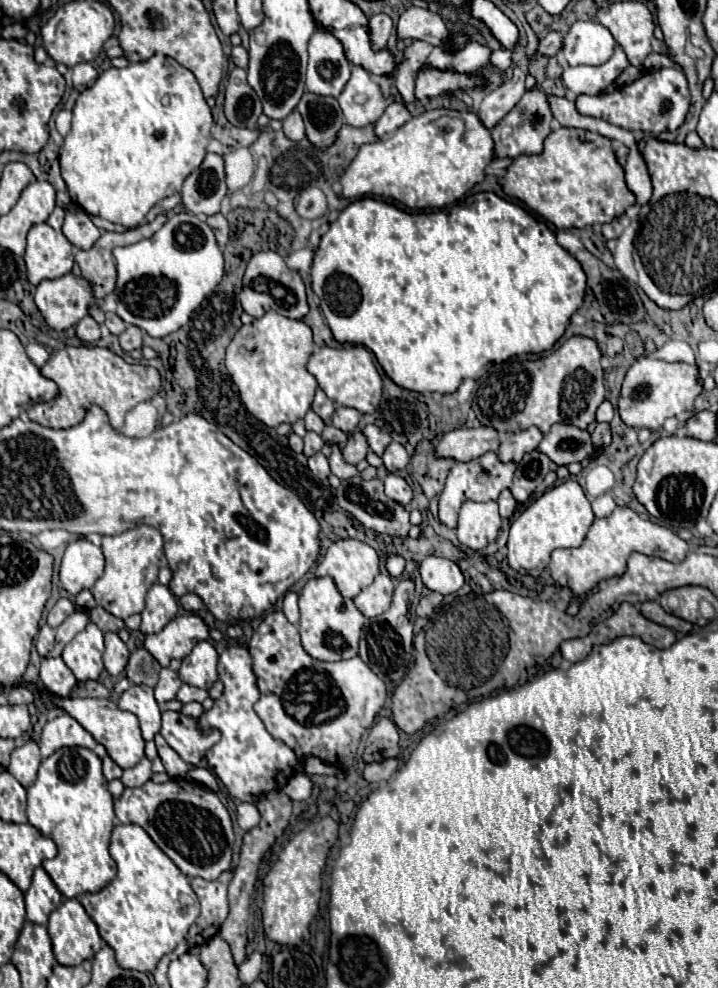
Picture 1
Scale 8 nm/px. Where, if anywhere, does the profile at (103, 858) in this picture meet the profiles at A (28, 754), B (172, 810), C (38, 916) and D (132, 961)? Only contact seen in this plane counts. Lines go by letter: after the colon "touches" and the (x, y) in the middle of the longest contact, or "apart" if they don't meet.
A: touches (36, 773)
B: touches (114, 811)
C: touches (52, 881)
D: touches (101, 888)

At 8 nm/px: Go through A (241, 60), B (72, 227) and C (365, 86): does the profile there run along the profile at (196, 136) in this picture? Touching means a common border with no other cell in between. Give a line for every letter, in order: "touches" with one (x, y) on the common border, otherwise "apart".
A: apart
B: touches (87, 214)
C: apart

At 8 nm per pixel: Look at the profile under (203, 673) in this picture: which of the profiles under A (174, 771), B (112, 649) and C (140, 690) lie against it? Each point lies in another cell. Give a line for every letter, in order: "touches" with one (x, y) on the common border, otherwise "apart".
A: apart
B: apart
C: apart

